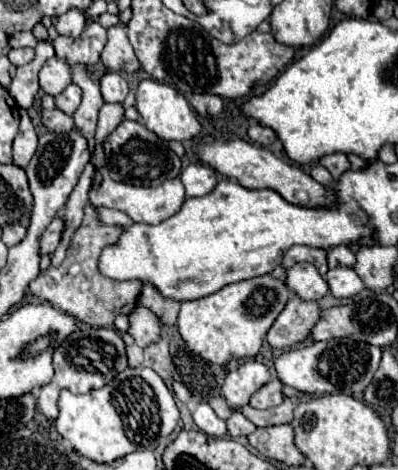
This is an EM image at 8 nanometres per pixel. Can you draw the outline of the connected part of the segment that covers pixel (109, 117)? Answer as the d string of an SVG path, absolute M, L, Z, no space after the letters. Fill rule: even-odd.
M103 104L103 108L99 110L99 124L97 124L97 132L95 132L97 146L95 146L95 154L93 154L95 166L103 164L103 160L105 160L103 158L103 140L123 120L123 112L125 112L123 104Z

